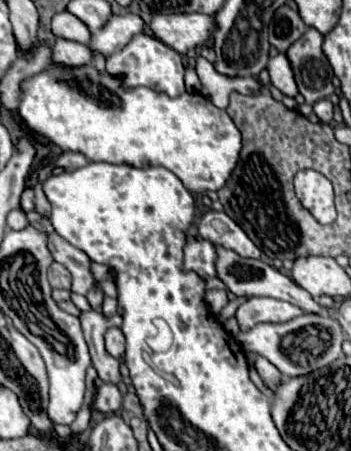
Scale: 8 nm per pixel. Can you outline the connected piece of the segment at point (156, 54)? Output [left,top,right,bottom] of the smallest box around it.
[106,33,184,97]

